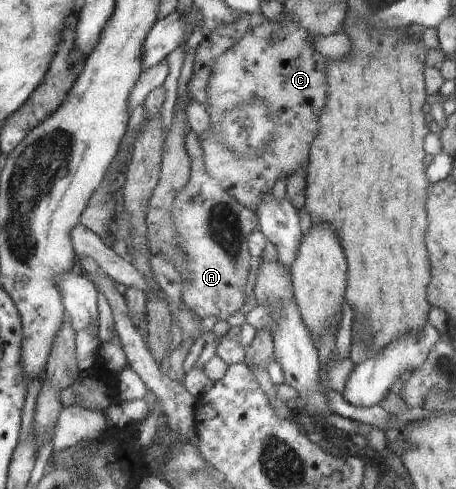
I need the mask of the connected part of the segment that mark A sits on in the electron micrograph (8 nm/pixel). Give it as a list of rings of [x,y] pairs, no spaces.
[[[191,130],[185,136],[185,150],[190,158],[189,182],[175,194],[171,210],[171,220],[179,234],[179,246],[183,246],[189,270],[182,302],[201,319],[215,316],[219,321],[227,321],[246,302],[245,288],[251,268],[247,239],[259,228],[259,222],[252,210],[241,206],[207,174],[201,140]]]

